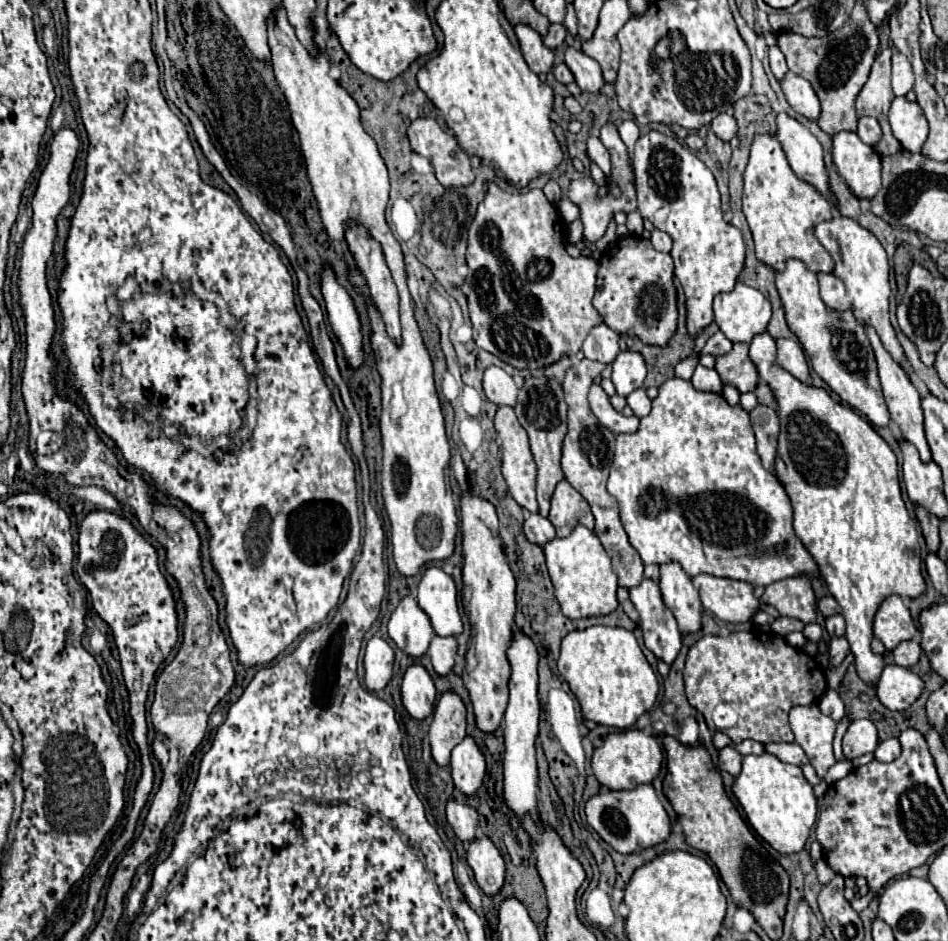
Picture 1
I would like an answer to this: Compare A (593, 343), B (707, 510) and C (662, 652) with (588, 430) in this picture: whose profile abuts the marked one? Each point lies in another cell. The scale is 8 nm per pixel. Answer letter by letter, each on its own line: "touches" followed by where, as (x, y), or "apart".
A: touches (595, 360)
B: touches (618, 506)
C: touches (636, 584)

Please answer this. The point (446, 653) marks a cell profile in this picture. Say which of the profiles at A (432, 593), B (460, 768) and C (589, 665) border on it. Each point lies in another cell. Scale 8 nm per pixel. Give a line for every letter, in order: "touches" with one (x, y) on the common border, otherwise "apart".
A: touches (445, 636)
B: apart
C: apart

